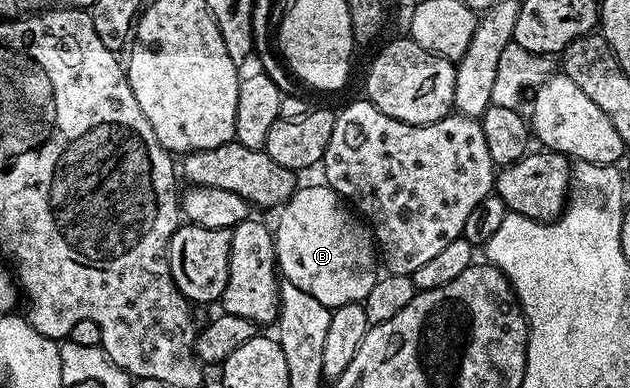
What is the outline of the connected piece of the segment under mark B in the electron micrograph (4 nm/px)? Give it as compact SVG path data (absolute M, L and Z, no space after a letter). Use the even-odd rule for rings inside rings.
M328 184L305 186L294 190L285 205L280 207L275 225L277 243L277 268L284 281L303 288L319 304L336 308L352 302L364 303L367 292L371 292L379 277L379 251L373 240L373 231L346 203L341 195L334 192Z

